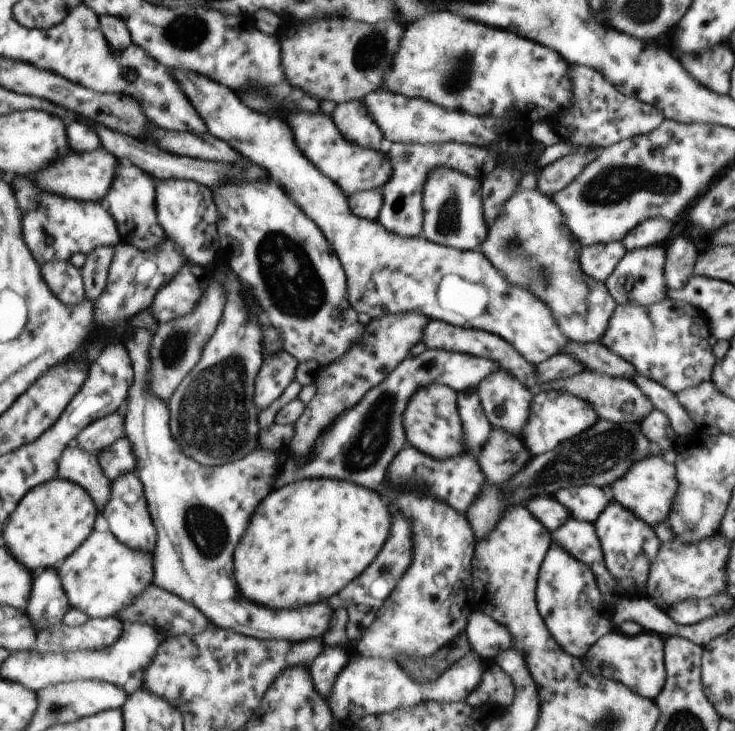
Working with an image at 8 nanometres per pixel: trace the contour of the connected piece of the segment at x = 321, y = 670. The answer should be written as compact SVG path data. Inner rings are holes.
M324 648L322 654L314 660L310 668L310 676L316 692L324 696L324 700L328 700L330 690L336 682L336 676L346 666L346 662L348 662L348 656L342 648Z

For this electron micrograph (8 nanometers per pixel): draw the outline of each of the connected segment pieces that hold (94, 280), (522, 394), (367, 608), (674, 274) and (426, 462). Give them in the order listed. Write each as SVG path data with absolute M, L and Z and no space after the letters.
M99 246L85 256L86 260L81 272L86 298L95 301L103 293L106 286L109 266L114 256L114 247Z
M504 369L488 374L476 389L491 425L520 437L535 394Z
M392 510L392 530L390 530L390 538L388 542L384 542L384 548L376 554L374 562L370 564L370 568L358 576L356 580L352 580L340 594L340 606L346 608L348 612L348 638L350 640L360 640L360 637L370 628L370 625L376 620L376 615L380 608L384 606L384 602L392 590L396 588L396 584L400 582L402 576L412 562L412 534L410 534L410 524L394 510Z
M678 236L665 252L664 276L668 289L682 290L691 276L695 274L694 267L699 254L696 246L688 236Z
M412 445L403 448L392 460L392 464L388 468L388 476L390 476L390 482L396 484L396 488L398 486L412 486L412 488L422 486L424 490L430 490L436 498L446 500L458 512L464 512L468 508L468 504L472 504L472 500L478 496L478 490L480 490L482 480L484 480L480 474L478 462L472 454L465 453L462 456L452 458L452 460L436 460L418 452Z

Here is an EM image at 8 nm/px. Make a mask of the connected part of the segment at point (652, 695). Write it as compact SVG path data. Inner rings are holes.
M614 629L592 645L592 648L584 656L584 664L586 664L586 668L590 670L592 676L596 674L605 679L620 682L626 688L631 688L632 692L636 692L644 698L655 700L665 684L664 639L656 633L644 630L636 636L629 637Z

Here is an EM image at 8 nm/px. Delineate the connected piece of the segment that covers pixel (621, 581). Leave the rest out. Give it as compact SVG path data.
M614 500L609 501L608 506L604 508L604 512L593 523L596 534L600 539L606 568L612 573L612 576L627 595L645 596L650 564L656 558L661 545L653 527Z

